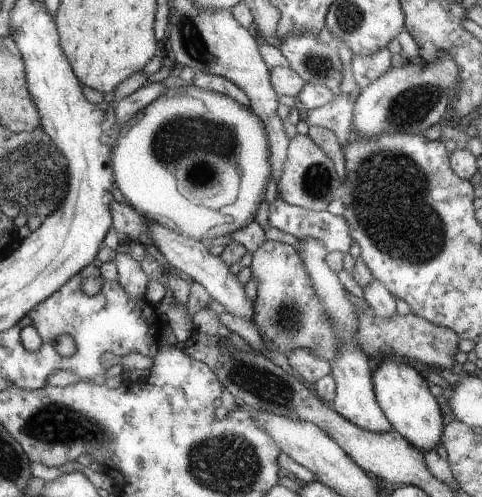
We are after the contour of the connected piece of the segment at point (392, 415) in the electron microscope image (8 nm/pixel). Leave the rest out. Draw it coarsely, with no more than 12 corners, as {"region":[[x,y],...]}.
{"region":[[379,359],[376,400],[421,450],[441,444],[444,418],[412,365]]}

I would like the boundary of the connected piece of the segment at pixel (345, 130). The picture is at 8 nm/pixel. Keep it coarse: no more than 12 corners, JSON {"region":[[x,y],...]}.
{"region":[[340,94],[304,110],[306,123],[350,140],[356,98]]}

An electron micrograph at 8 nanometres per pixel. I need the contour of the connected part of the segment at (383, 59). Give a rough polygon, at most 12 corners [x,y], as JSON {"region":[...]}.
{"region":[[386,47],[354,55],[351,69],[365,89],[392,67]]}

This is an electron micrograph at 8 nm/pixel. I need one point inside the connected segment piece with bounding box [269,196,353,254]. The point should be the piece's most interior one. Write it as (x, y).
(332, 230)

